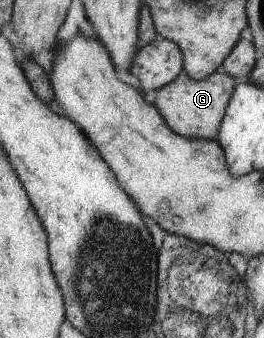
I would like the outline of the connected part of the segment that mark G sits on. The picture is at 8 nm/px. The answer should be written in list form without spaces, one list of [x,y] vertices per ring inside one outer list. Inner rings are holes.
[[[221,70],[204,79],[192,79],[187,73],[181,73],[175,81],[156,90],[153,105],[163,115],[167,126],[181,136],[190,139],[217,140],[219,126],[223,124],[228,102],[236,90],[237,80]]]

